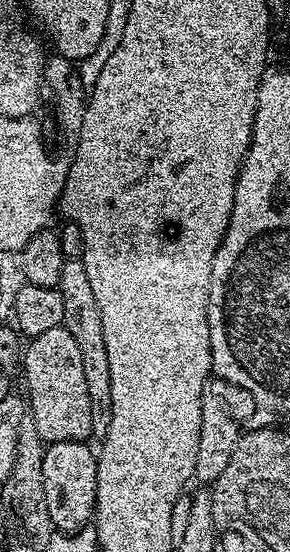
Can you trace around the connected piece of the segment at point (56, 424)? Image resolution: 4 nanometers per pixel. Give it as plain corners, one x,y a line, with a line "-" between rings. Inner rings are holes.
64,326
50,328
50,332
42,332
42,336
31,339
22,350
23,370
38,436
48,444
91,439
90,396
86,392
86,375
82,373
82,355
68,329

